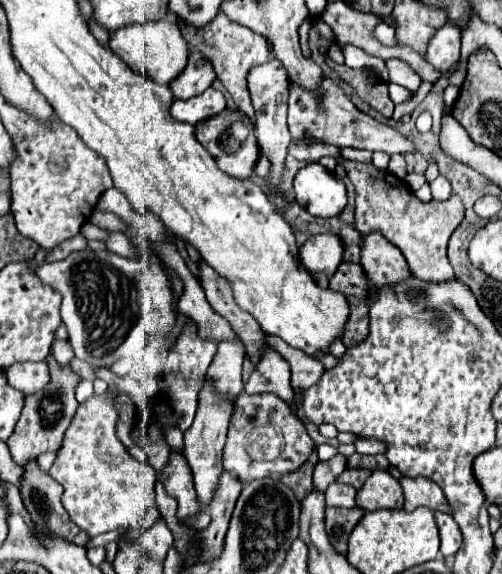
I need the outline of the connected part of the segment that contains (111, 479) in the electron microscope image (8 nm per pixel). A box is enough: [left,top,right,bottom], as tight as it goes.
[50,394,156,538]

